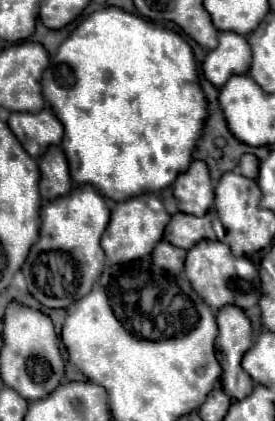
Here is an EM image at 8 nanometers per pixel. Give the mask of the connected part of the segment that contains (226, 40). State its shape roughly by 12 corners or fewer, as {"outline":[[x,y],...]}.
{"outline":[[219,32],[203,76],[221,88],[249,70],[251,50],[237,32]]}

